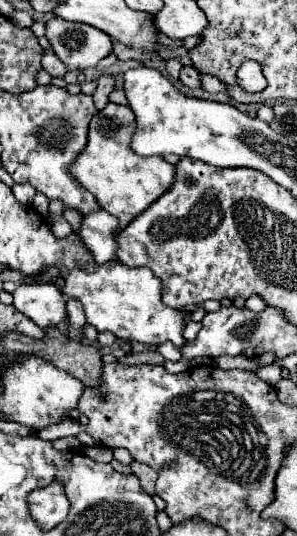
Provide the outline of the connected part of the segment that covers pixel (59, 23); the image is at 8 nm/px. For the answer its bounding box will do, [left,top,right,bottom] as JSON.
[46,16,112,70]

